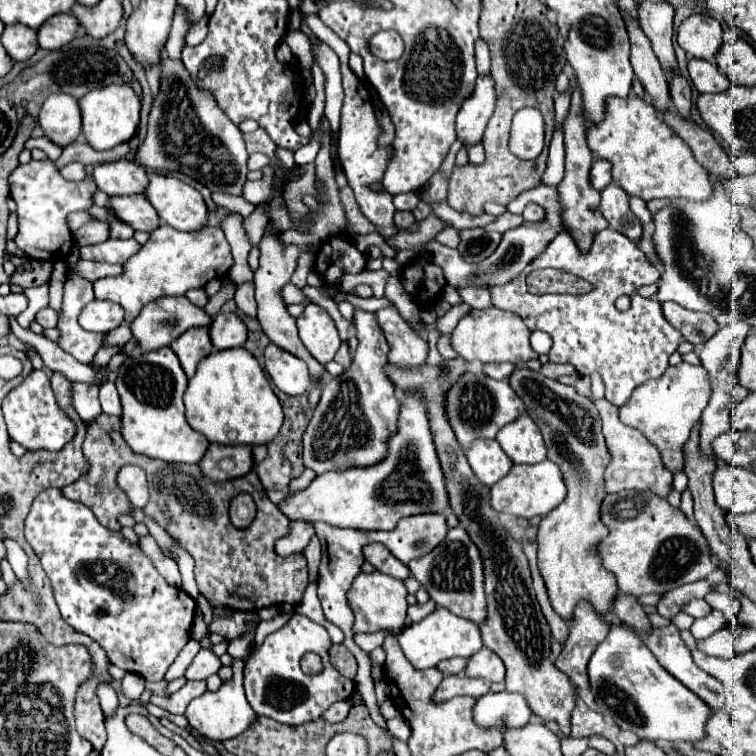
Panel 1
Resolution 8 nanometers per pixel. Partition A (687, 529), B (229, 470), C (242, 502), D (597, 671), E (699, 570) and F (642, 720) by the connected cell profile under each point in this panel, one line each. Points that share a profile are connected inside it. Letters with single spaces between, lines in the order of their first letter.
A E
B
C
D F

